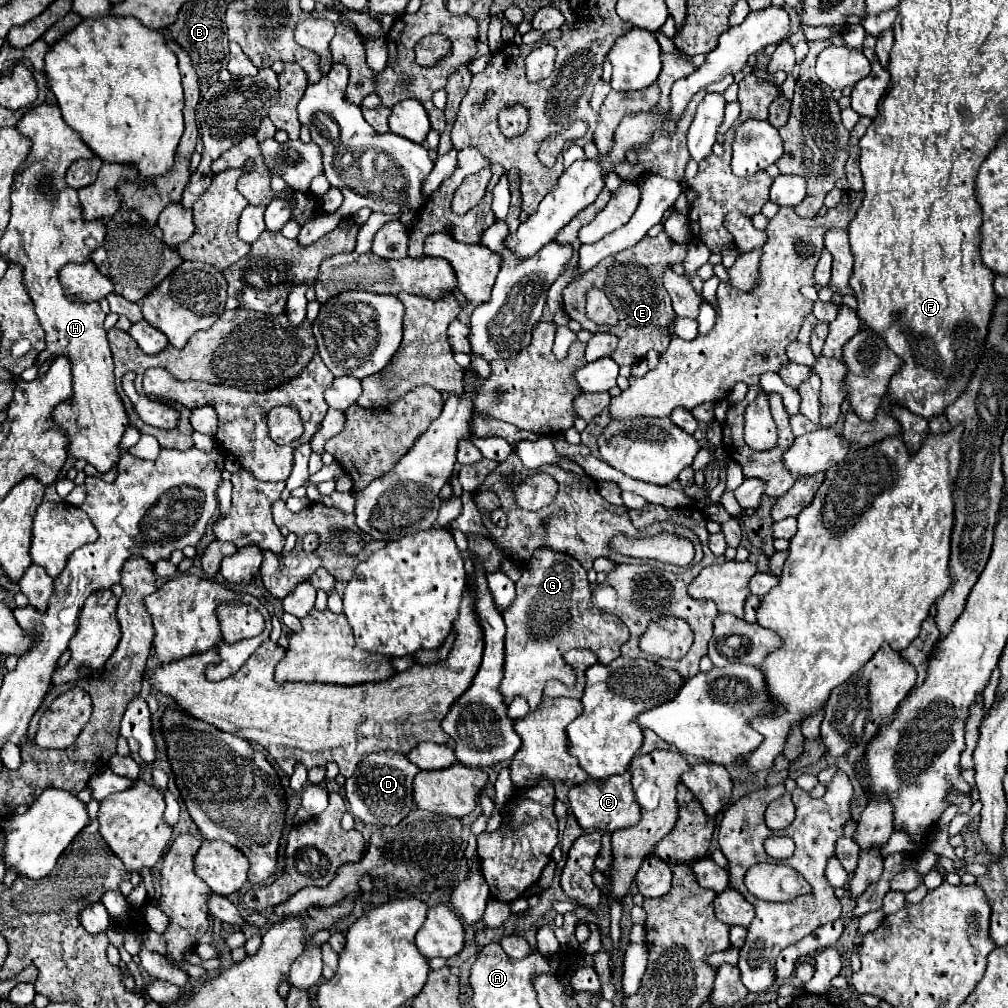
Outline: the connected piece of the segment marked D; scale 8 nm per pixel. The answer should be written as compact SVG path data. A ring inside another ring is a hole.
M386 750L386 752L368 754L344 784L352 816L360 818L366 824L378 824L378 826L398 824L414 808L412 780L418 772L420 772L420 768L414 766L400 752Z

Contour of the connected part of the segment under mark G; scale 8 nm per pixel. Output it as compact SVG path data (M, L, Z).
M546 548L534 552L534 558L522 568L522 576L516 582L516 600L502 612L506 624L506 640L504 640L504 678L500 682L500 694L504 704L508 706L516 696L522 696L530 708L539 706L542 690L548 680L564 682L564 660L562 656L572 650L592 650L600 664L610 664L620 656L620 646L630 640L630 632L622 624L622 620L614 614L600 612L590 602L590 584L586 580L586 570L568 554L556 554Z

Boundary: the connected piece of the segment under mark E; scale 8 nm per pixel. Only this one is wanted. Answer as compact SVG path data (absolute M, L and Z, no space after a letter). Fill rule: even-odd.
M660 232L656 238L644 236L638 244L604 258L596 268L582 274L578 280L568 284L564 288L564 312L580 322L584 330L592 332L592 320L586 316L586 294L590 288L600 288L606 292L608 300L614 304L618 312L618 326L614 328L614 334L620 338L618 350L614 350L612 360L616 364L636 364L640 362L648 350L664 352L670 344L668 328L674 320L674 310L670 304L670 296L666 294L662 286L662 274L664 270L674 264L682 262L686 258L686 246L678 246L668 238L666 232Z

